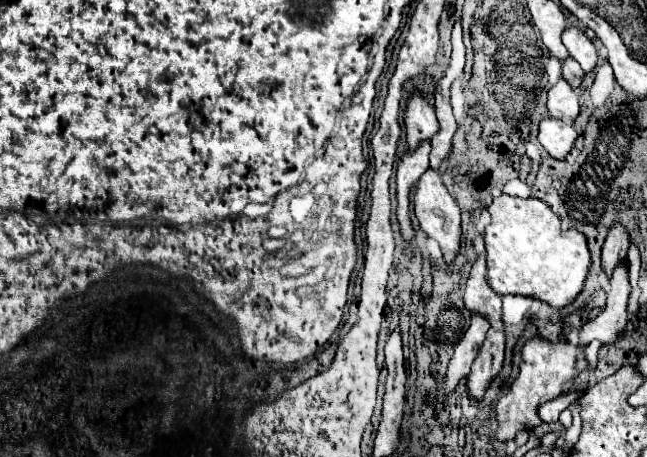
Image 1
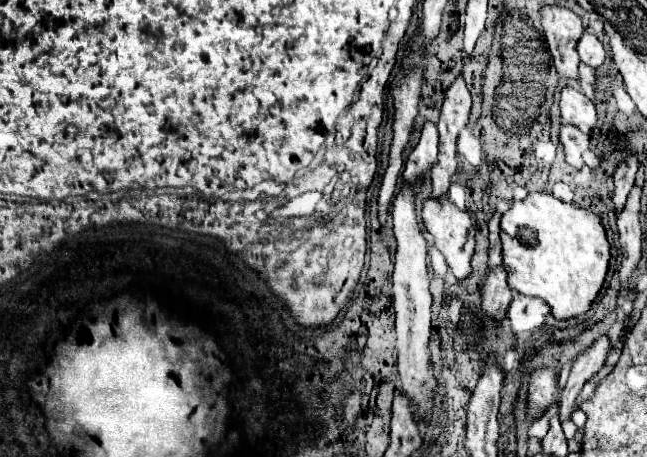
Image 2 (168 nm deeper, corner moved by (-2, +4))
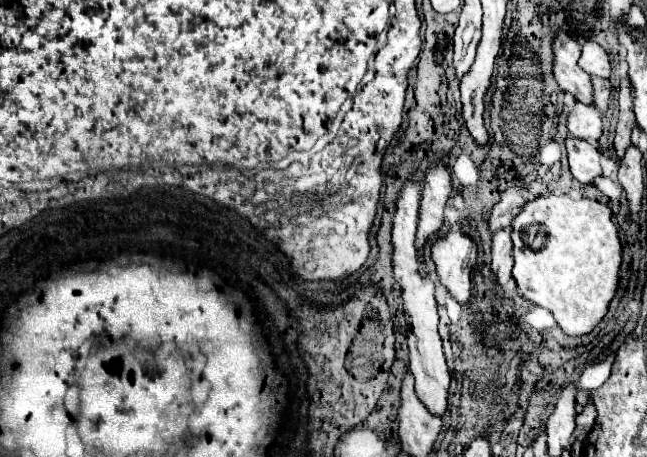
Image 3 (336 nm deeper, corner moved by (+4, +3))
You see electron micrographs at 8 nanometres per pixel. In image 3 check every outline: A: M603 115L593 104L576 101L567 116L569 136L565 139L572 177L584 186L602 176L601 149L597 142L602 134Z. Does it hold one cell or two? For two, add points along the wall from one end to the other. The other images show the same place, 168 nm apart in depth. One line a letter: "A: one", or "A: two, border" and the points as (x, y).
A: two, border (569, 134), (583, 139), (596, 145)

